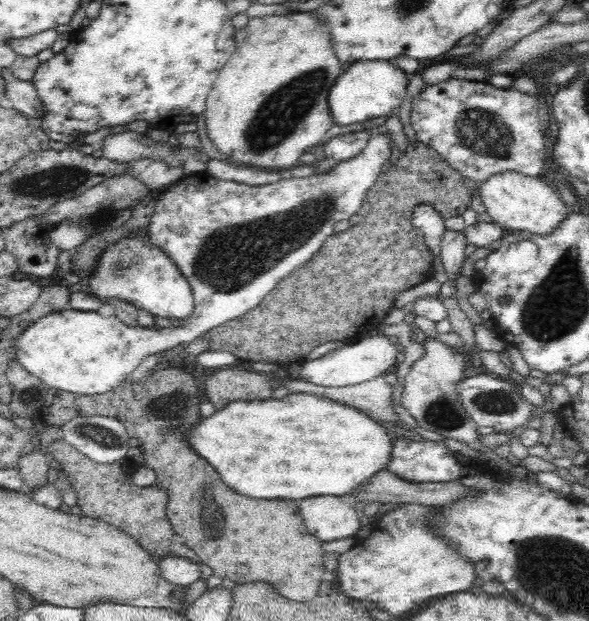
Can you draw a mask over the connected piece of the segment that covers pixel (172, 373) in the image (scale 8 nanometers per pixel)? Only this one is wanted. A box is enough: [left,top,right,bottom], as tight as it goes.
[38,366,325,601]

